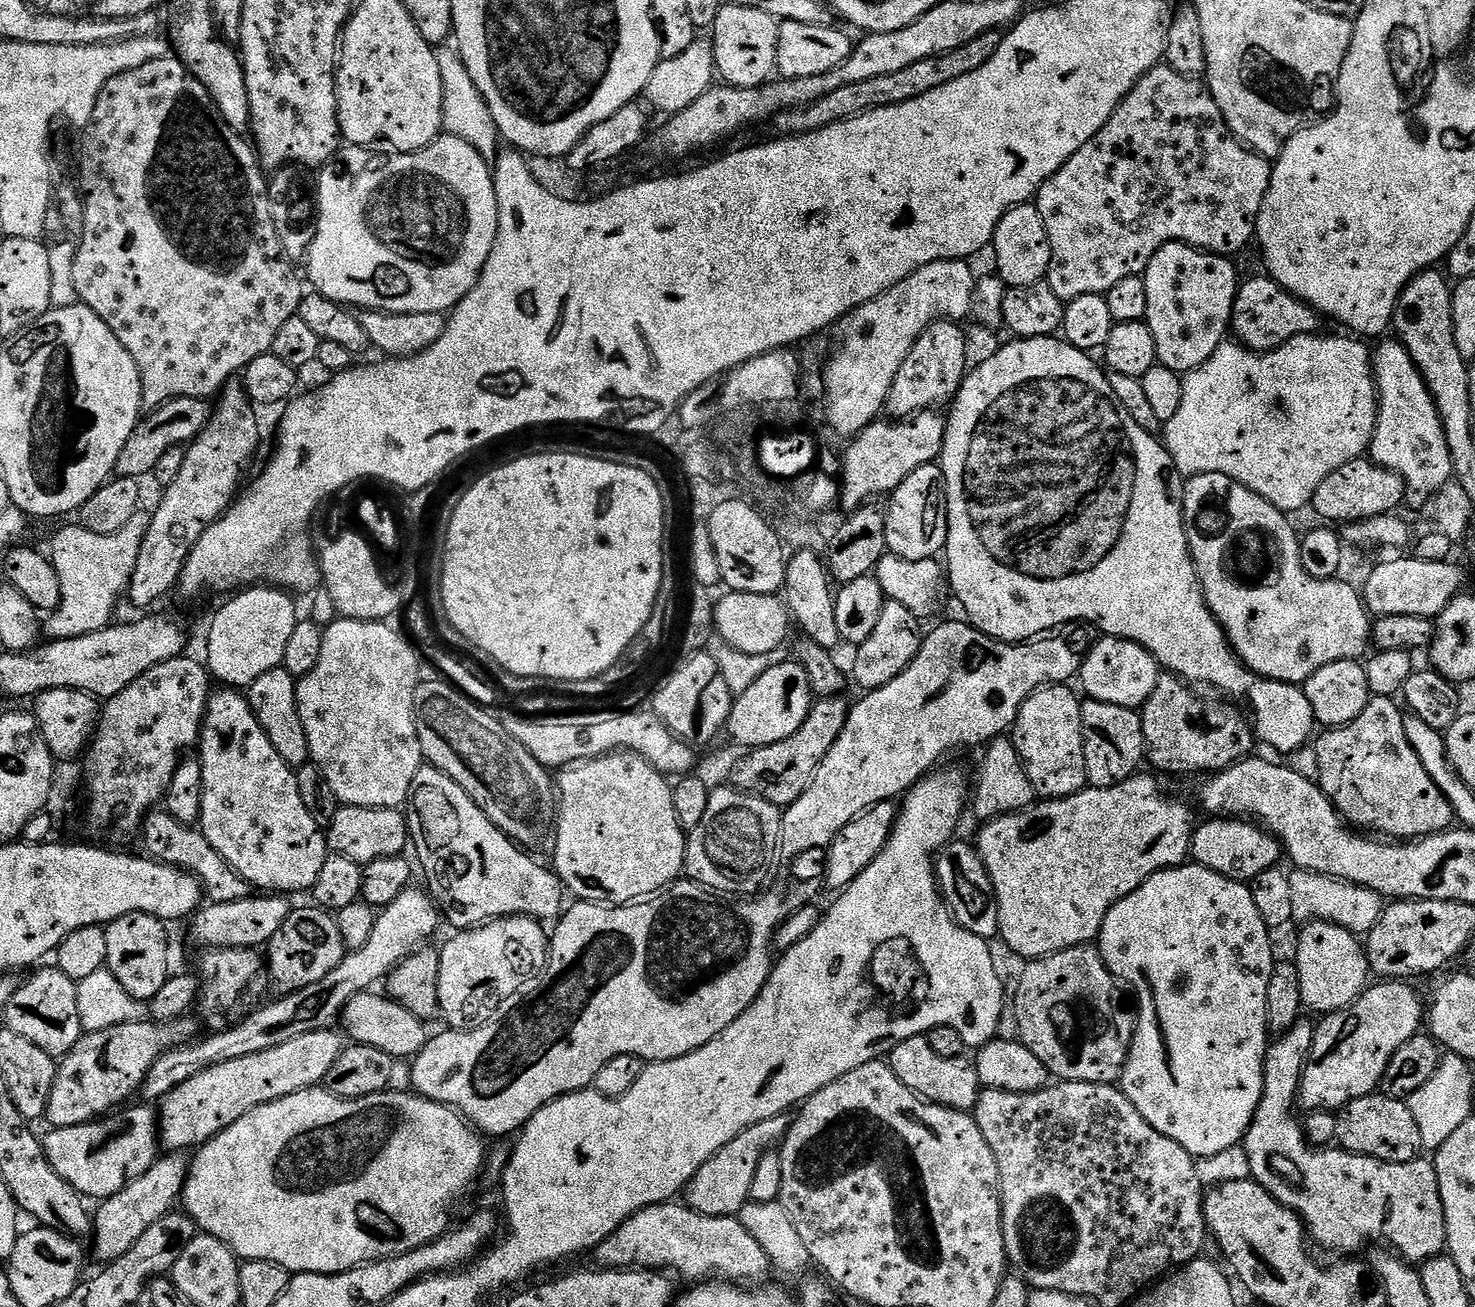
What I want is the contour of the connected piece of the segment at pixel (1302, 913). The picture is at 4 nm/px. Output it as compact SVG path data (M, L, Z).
M1301 868L1288 872L1290 895L1294 897L1294 917L1297 921L1307 922L1313 918L1328 920L1343 928L1349 928L1357 934L1367 934L1384 913L1385 901L1369 888L1359 888L1345 880L1339 880L1326 874L1307 872Z

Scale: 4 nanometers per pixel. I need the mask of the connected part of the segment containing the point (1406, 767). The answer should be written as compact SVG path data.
M1372 696L1366 710L1362 710L1354 722L1321 731L1314 751L1319 786L1349 825L1372 834L1385 832L1388 835L1385 837L1408 842L1445 831L1454 817L1450 802L1446 802L1442 790L1430 782L1430 774L1426 774L1422 762L1418 762L1418 754L1410 750L1410 742L1406 742L1404 733L1404 716L1396 713L1396 704L1391 696Z

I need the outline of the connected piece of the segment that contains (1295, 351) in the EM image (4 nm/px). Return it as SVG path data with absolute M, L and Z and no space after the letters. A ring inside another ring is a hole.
M1319 335L1296 336L1278 350L1263 354L1249 352L1239 342L1225 342L1218 346L1218 350L1214 350L1210 359L1202 362L1202 366L1187 373L1183 377L1182 402L1178 406L1178 414L1174 414L1174 418L1166 421L1166 432L1168 428L1166 447L1169 454L1172 455L1177 473L1184 478L1199 476L1202 472L1226 474L1226 478L1234 478L1238 482L1242 482L1242 486L1254 490L1254 494L1266 498L1266 502L1270 502L1280 512L1293 514L1292 512L1300 512L1303 508L1307 509L1311 505L1318 486L1322 486L1322 482L1326 478L1330 478L1330 474L1334 474L1334 470L1361 459L1371 449L1372 435L1376 429L1376 387L1372 379L1370 348L1367 348L1364 345L1367 343L1360 338L1339 340L1338 337L1332 336L1329 340L1320 339Z

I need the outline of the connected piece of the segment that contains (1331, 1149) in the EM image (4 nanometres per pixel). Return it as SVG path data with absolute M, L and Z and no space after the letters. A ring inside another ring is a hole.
M1301 1018L1268 1045L1262 1098L1242 1141L1249 1159L1251 1179L1261 1184L1278 1203L1289 1204L1304 1221L1307 1235L1311 1239L1313 1236L1324 1248L1341 1248L1344 1254L1356 1254L1360 1240L1376 1240L1381 1236L1409 1262L1423 1262L1441 1255L1446 1248L1446 1218L1442 1210L1442 1194L1438 1190L1436 1165L1431 1159L1417 1158L1401 1164L1387 1164L1378 1158L1356 1156L1339 1146L1313 1146L1304 1135L1301 1121L1292 1117L1292 1107L1297 1107L1300 1094L1300 1076L1308 1063L1315 1033L1313 1021Z

